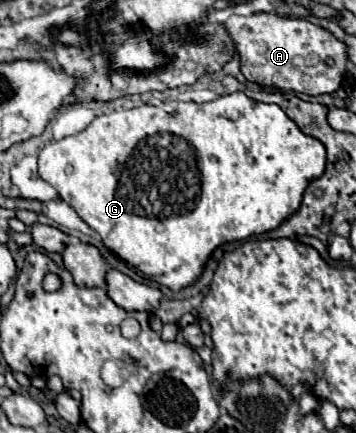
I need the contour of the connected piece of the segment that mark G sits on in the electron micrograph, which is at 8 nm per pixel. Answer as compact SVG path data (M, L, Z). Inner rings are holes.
M231 93L217 97L209 103L181 103L181 101L167 101L161 107L153 105L139 105L127 111L111 111L105 115L95 117L81 133L65 137L61 141L51 141L39 151L39 175L45 179L51 187L57 189L59 197L69 203L75 213L91 227L95 229L105 247L109 247L115 255L119 255L125 263L137 267L143 271L145 277L155 280L159 285L165 285L171 291L177 291L193 284L199 279L203 265L207 257L225 241L243 241L251 235L271 231L285 219L285 215L293 215L297 207L301 205L301 195L307 189L311 179L321 177L321 171L325 171L325 147L317 143L317 139L307 137L299 131L299 127L281 111L277 105L267 105L249 99L245 93Z

